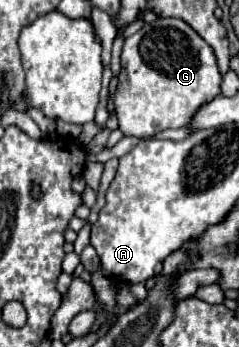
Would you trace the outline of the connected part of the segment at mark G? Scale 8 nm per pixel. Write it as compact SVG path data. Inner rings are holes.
M157 19L153 25L137 31L125 39L121 53L121 73L119 87L115 91L115 113L119 119L119 129L123 135L149 139L157 133L173 127L185 127L201 105L213 101L221 89L221 73L217 71L217 61L213 49L181 19Z

